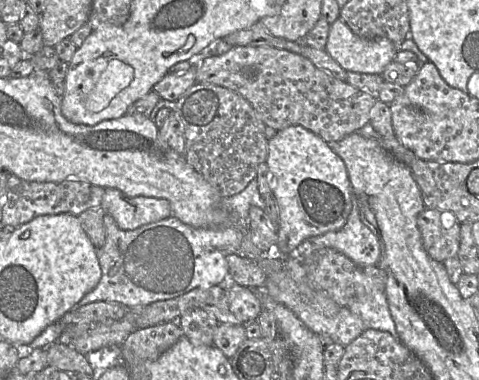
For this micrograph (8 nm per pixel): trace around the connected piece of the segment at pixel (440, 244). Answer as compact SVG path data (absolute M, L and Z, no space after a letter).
M425 208L417 220L422 242L427 254L435 261L442 262L456 257L460 247L461 223L452 212Z

